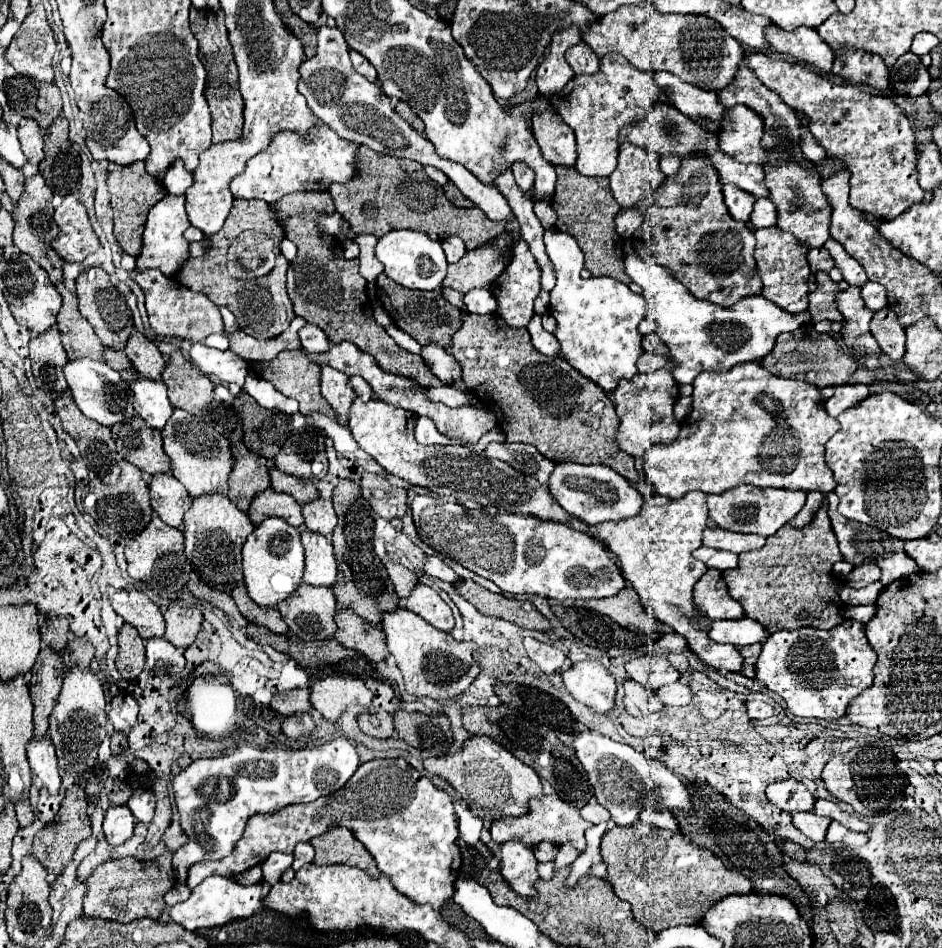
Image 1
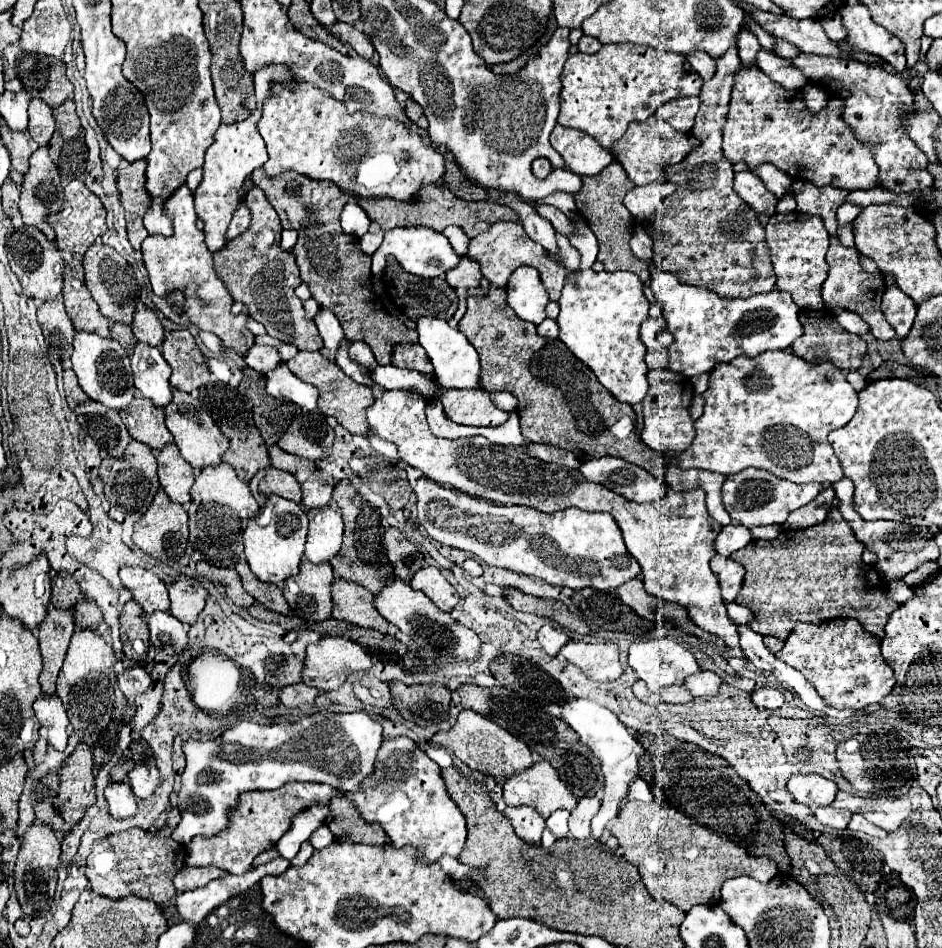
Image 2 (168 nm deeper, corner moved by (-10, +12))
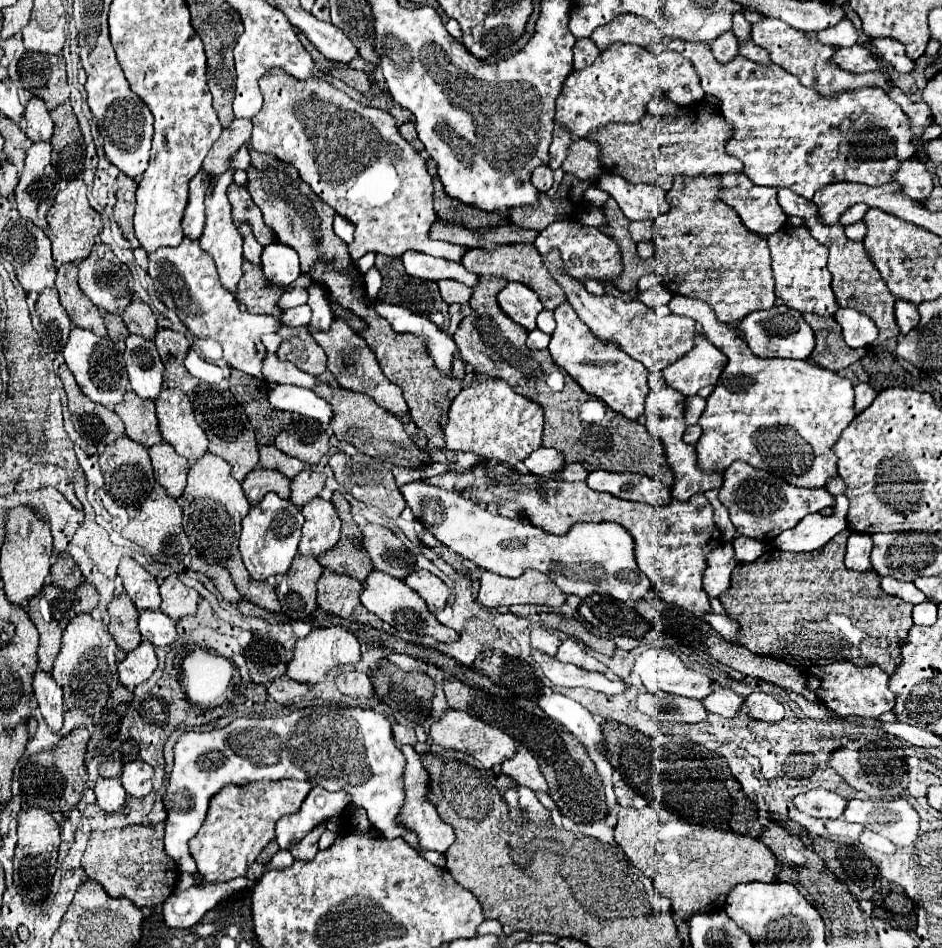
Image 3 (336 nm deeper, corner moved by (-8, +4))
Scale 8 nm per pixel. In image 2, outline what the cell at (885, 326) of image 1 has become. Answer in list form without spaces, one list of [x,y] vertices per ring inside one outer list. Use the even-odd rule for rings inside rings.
[[[896,285],[886,289],[882,297],[882,305],[880,305],[884,319],[894,327],[900,339],[904,339],[904,335],[910,333],[914,317],[916,317],[916,307],[918,305],[908,295],[904,295]]]

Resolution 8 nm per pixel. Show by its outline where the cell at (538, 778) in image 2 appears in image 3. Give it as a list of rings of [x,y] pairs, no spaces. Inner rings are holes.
[[[518,747],[510,759],[502,761],[502,771],[514,779],[514,783],[528,785],[532,791],[548,791],[546,779],[538,769],[538,761],[526,747]]]

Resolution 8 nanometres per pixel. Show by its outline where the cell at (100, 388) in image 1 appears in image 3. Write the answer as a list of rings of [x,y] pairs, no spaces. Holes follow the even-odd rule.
[[[72,327],[68,341],[62,349],[62,355],[66,359],[66,365],[70,369],[70,373],[74,375],[80,391],[92,399],[94,403],[106,405],[106,407],[114,407],[116,403],[122,401],[122,395],[128,389],[128,375],[126,375],[126,367],[122,363],[122,355],[120,349],[116,347],[116,343],[110,337],[100,337],[94,335],[92,331],[84,331],[80,327]]]

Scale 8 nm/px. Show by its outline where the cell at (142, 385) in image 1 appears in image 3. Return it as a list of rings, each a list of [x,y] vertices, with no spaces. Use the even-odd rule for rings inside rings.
[[[128,335],[124,343],[124,363],[132,389],[142,399],[156,399],[162,389],[164,365],[154,341],[138,335]]]

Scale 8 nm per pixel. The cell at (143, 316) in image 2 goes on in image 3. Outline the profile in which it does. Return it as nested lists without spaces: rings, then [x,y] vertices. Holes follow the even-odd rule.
[[[132,299],[126,305],[122,319],[124,319],[130,333],[146,337],[146,339],[154,339],[154,335],[156,335],[156,315],[152,313],[150,305],[146,305],[144,301]]]

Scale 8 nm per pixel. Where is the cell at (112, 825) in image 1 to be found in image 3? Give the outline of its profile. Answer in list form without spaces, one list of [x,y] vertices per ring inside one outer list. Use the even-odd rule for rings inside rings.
[[[100,777],[94,785],[94,793],[96,793],[96,803],[108,813],[118,811],[126,799],[126,791],[120,785],[120,779],[102,779]]]

